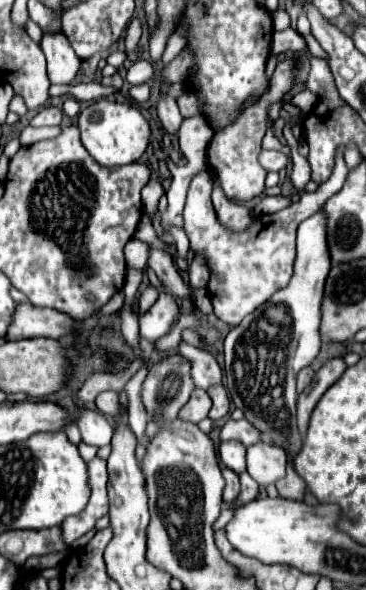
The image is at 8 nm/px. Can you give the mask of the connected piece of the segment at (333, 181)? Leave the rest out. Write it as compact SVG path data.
M339 153L339 157L335 159L335 173L329 177L329 181L319 185L315 193L301 193L301 199L297 203L291 203L289 207L273 215L257 217L251 223L251 229L247 229L247 233L239 233L239 237L231 237L231 233L227 233L227 229L223 229L223 225L219 225L215 217L215 209L211 205L213 183L207 171L201 171L191 179L183 211L183 229L191 241L191 251L205 253L205 259L211 269L207 291L213 303L213 311L221 321L229 323L231 327L239 325L243 317L263 305L263 301L267 301L275 291L289 285L295 261L295 229L299 221L317 213L319 205L323 205L323 201L327 201L343 187L347 175L349 169L343 161L343 155Z

